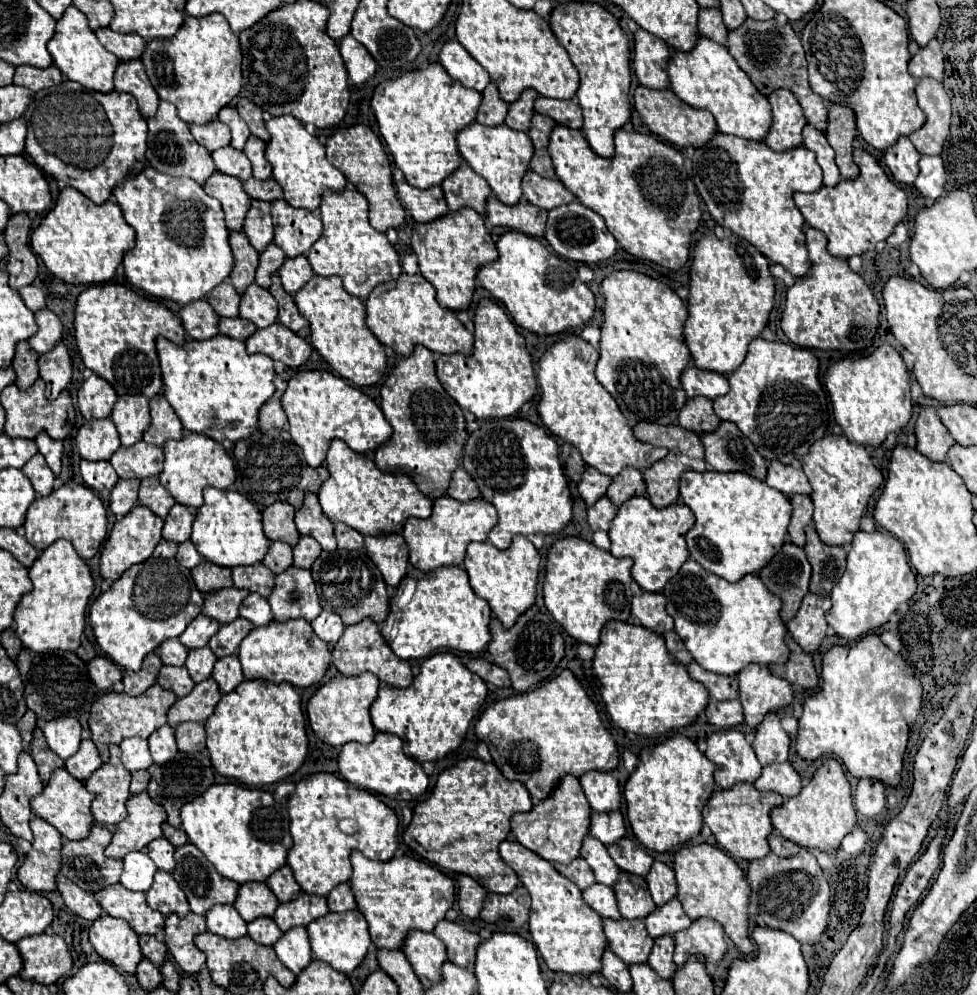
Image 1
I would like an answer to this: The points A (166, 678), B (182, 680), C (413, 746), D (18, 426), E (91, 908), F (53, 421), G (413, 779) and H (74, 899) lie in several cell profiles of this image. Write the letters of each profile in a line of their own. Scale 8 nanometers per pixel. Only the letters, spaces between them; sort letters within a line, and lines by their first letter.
A B
C
D F
E H
G

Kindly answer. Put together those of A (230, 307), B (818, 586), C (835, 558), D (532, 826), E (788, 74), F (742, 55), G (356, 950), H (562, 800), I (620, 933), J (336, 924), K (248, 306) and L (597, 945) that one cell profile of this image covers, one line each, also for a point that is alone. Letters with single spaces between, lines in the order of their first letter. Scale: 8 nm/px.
A
B C
D H
E F
G J
I
K
L

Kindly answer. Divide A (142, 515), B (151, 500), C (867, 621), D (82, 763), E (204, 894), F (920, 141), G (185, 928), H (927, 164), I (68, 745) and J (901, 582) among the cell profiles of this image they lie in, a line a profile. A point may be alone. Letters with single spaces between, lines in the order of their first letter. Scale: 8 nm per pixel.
A
B
C J
D
E
F
G
H
I

